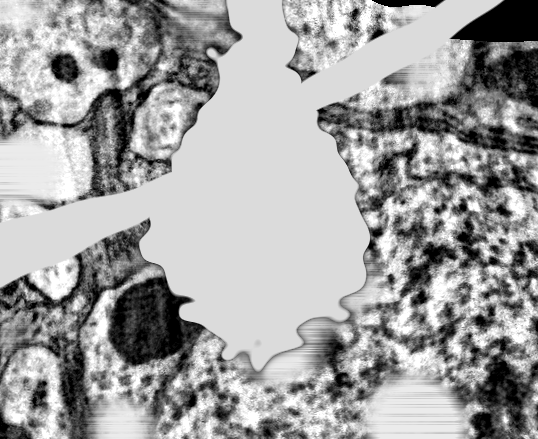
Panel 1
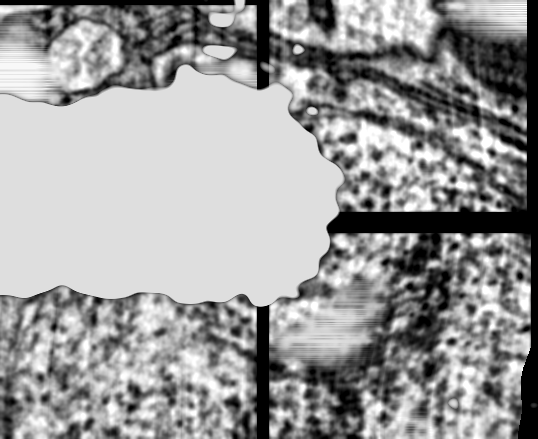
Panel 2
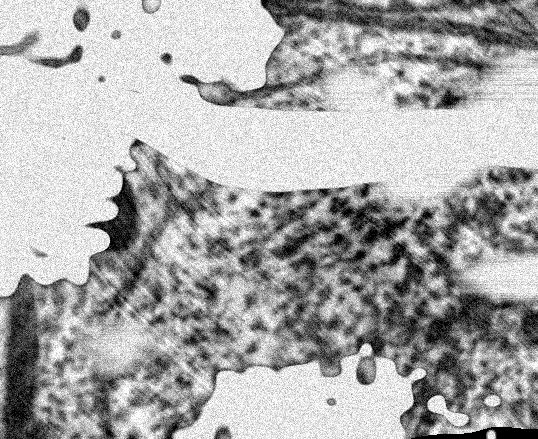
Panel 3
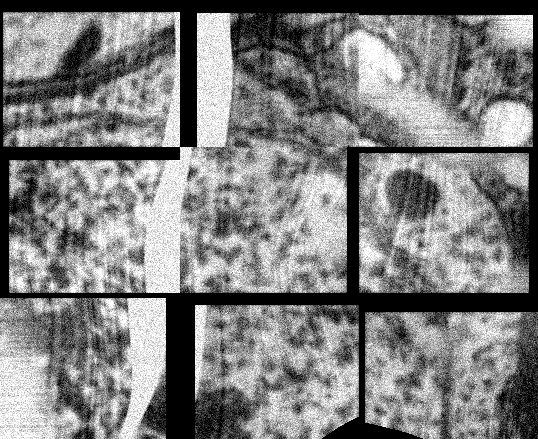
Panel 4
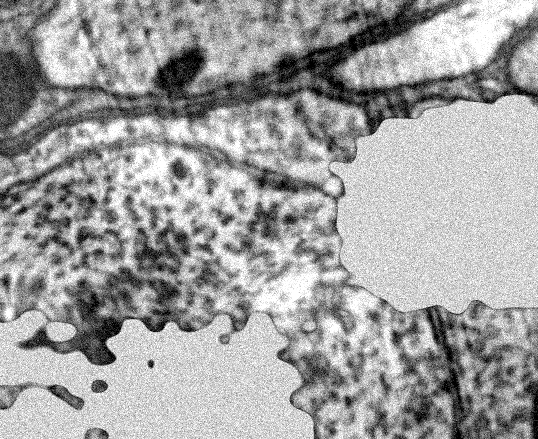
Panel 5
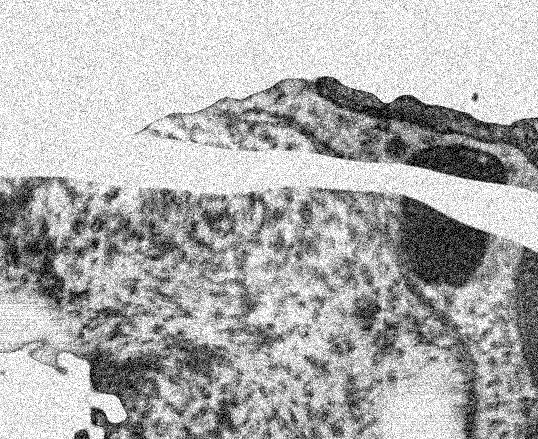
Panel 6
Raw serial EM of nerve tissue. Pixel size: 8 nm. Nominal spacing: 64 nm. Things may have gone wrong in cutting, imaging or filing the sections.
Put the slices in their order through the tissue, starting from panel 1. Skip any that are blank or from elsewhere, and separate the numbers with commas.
1, 6, 2, 3, 4, 5

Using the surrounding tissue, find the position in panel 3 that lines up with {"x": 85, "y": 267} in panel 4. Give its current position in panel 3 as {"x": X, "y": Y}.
{"x": 411, "y": 260}

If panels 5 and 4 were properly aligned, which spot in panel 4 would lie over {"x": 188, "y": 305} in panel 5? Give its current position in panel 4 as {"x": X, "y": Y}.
{"x": 113, "y": 278}

